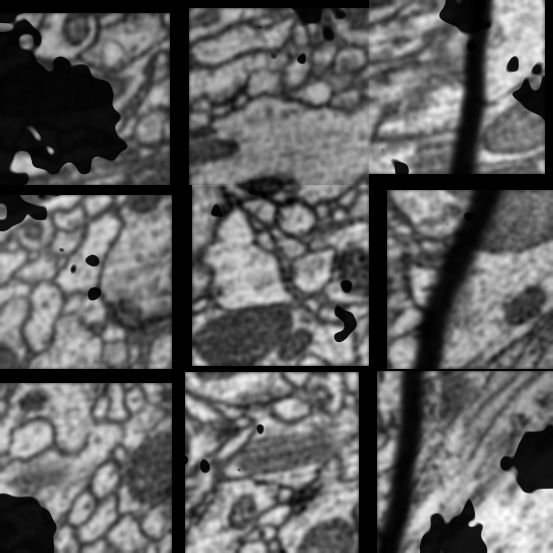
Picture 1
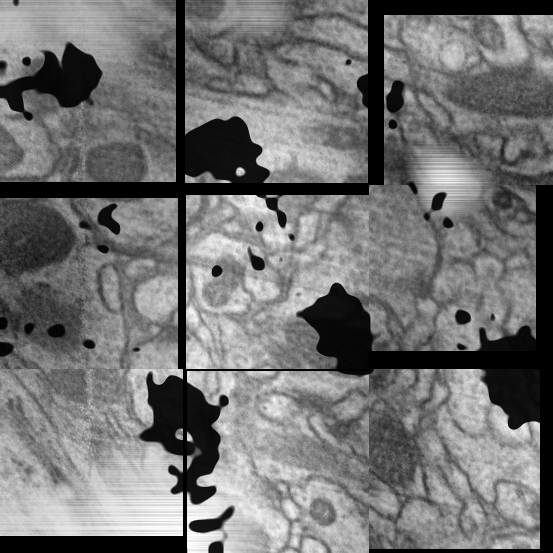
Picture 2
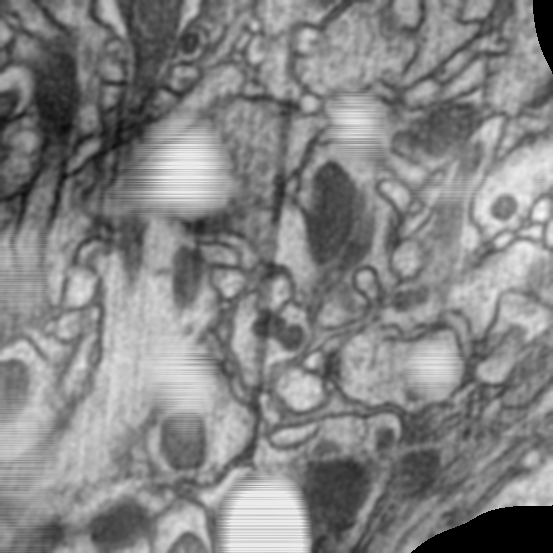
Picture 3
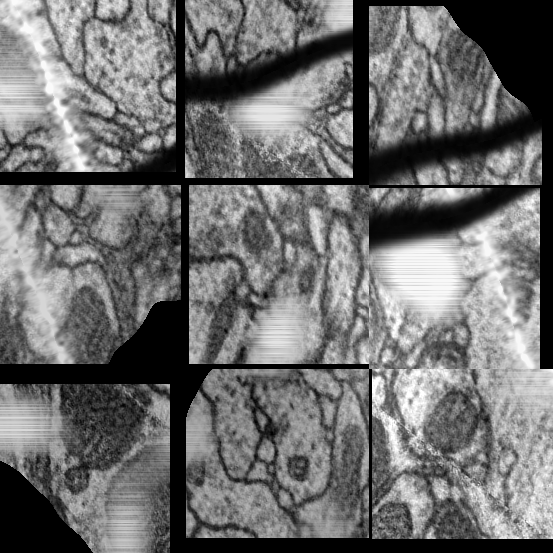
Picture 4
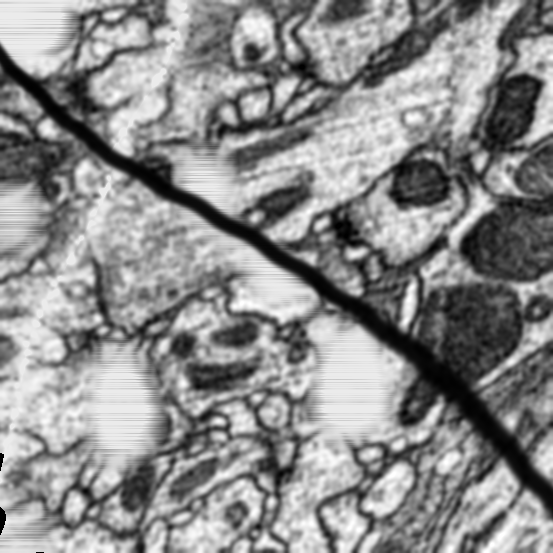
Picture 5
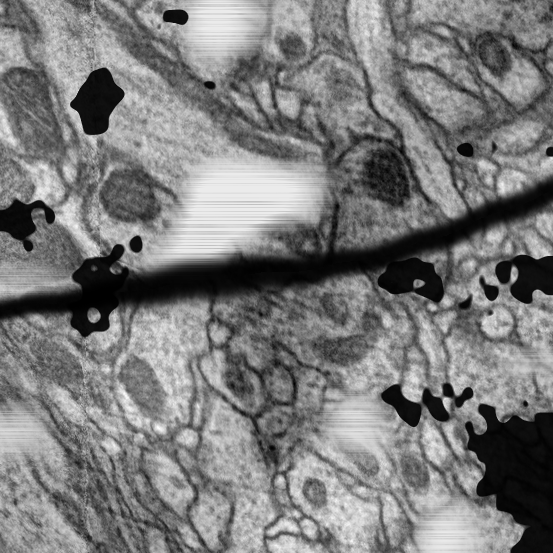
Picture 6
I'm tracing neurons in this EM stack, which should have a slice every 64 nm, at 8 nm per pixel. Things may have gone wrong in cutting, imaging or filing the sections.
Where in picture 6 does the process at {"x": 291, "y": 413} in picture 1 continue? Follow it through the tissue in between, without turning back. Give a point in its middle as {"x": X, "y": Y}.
{"x": 281, "y": 388}

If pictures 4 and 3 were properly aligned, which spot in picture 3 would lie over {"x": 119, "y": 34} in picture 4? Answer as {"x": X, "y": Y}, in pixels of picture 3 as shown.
{"x": 389, "y": 31}

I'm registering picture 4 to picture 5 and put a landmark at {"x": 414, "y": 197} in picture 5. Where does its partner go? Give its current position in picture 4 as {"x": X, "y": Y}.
{"x": 443, "y": 408}

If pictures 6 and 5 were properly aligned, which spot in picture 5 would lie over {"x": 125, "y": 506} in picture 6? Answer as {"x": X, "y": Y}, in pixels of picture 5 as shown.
{"x": 430, "y": 521}

